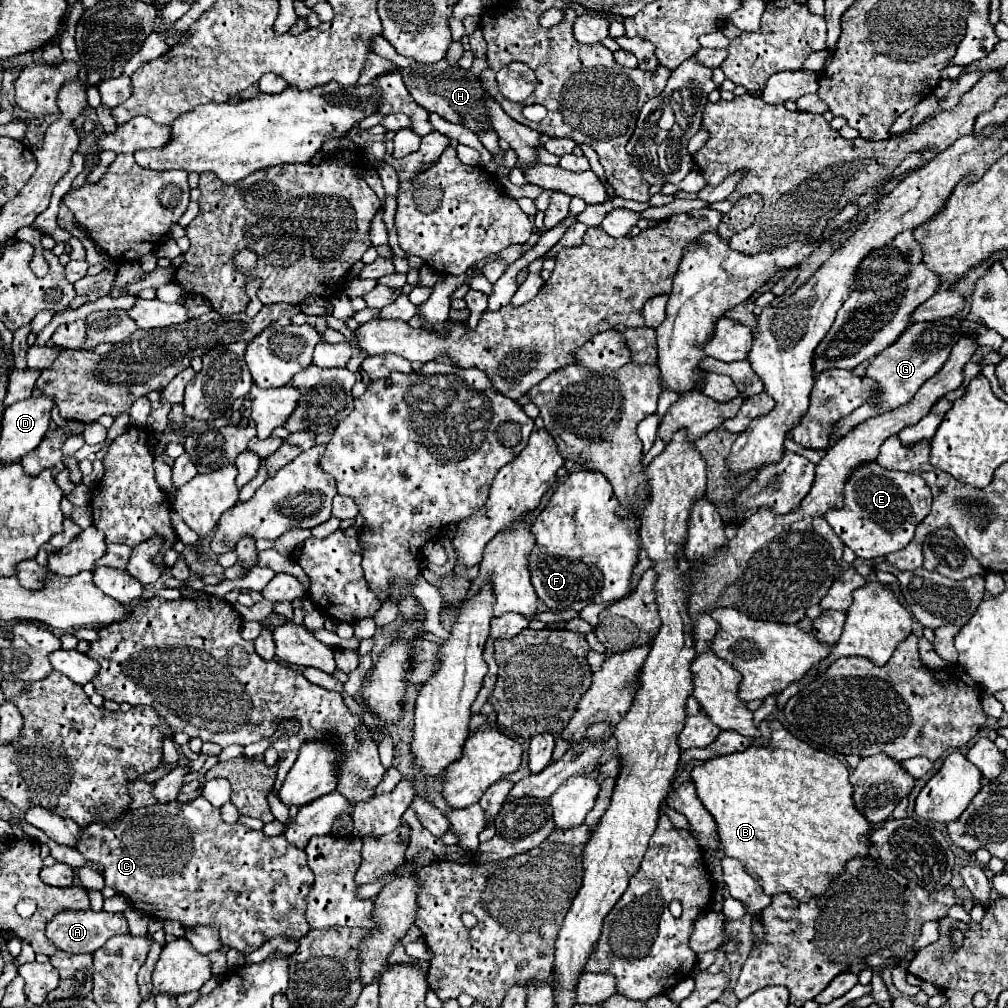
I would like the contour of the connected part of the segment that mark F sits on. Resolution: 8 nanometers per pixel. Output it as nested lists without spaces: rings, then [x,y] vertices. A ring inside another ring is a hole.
[[[574,471],[564,483],[560,483],[548,501],[548,507],[534,519],[532,533],[536,537],[536,547],[530,555],[532,585],[546,607],[554,611],[576,609],[592,603],[614,603],[632,593],[632,573],[638,565],[640,555],[640,535],[638,517],[630,515],[626,519],[616,515],[618,499],[604,475],[600,471]]]

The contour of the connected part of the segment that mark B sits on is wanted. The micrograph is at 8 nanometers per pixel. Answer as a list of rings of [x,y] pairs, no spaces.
[[[770,721],[770,741],[766,747],[748,747],[740,753],[732,753],[732,755],[720,755],[716,759],[708,759],[704,761],[700,767],[694,767],[690,777],[692,777],[692,783],[696,787],[696,793],[698,793],[698,799],[702,801],[702,805],[708,809],[708,813],[714,817],[716,821],[716,827],[718,827],[718,839],[720,839],[720,845],[722,845],[722,853],[726,857],[734,857],[738,859],[744,869],[748,873],[754,875],[754,879],[760,883],[760,887],[768,893],[768,895],[774,895],[774,893],[790,893],[794,899],[798,901],[808,901],[810,897],[816,897],[820,893],[824,893],[828,889],[828,879],[832,879],[834,875],[838,875],[840,871],[844,871],[844,863],[856,855],[868,855],[868,845],[862,843],[858,839],[858,835],[868,835],[870,833],[870,823],[864,821],[864,817],[860,817],[860,813],[856,811],[854,807],[854,801],[852,801],[852,785],[848,781],[848,769],[832,755],[824,753],[824,751],[818,751],[818,749],[812,749],[808,743],[804,741],[798,741],[794,735],[790,735],[784,725],[780,721]]]

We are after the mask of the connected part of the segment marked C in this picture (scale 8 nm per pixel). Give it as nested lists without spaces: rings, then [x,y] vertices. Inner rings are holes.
[[[198,797],[198,799],[192,799],[192,801],[186,801],[186,803],[178,803],[178,801],[170,801],[170,803],[158,803],[158,805],[152,805],[152,807],[142,807],[142,809],[130,809],[130,811],[124,811],[124,815],[120,819],[114,819],[112,823],[90,823],[88,827],[82,827],[82,833],[80,833],[80,841],[76,843],[76,849],[84,855],[86,861],[90,863],[96,863],[104,869],[104,881],[108,887],[116,889],[120,895],[128,897],[132,907],[136,911],[142,911],[144,915],[148,917],[156,917],[160,921],[166,921],[166,919],[176,919],[182,923],[184,929],[190,929],[190,927],[196,927],[196,925],[214,925],[214,929],[218,931],[220,935],[220,943],[230,947],[230,949],[236,949],[240,951],[242,955],[250,955],[252,951],[256,951],[264,941],[272,939],[272,937],[284,937],[284,939],[300,939],[304,937],[310,927],[308,927],[308,921],[306,921],[306,895],[308,891],[312,889],[312,883],[314,883],[314,875],[306,863],[306,851],[298,849],[298,847],[292,847],[292,843],[288,843],[284,839],[284,835],[276,835],[276,837],[268,837],[264,835],[262,831],[252,831],[240,823],[234,823],[234,825],[228,825],[222,821],[220,817],[220,809],[216,809],[212,803],[208,803],[204,797]]]

